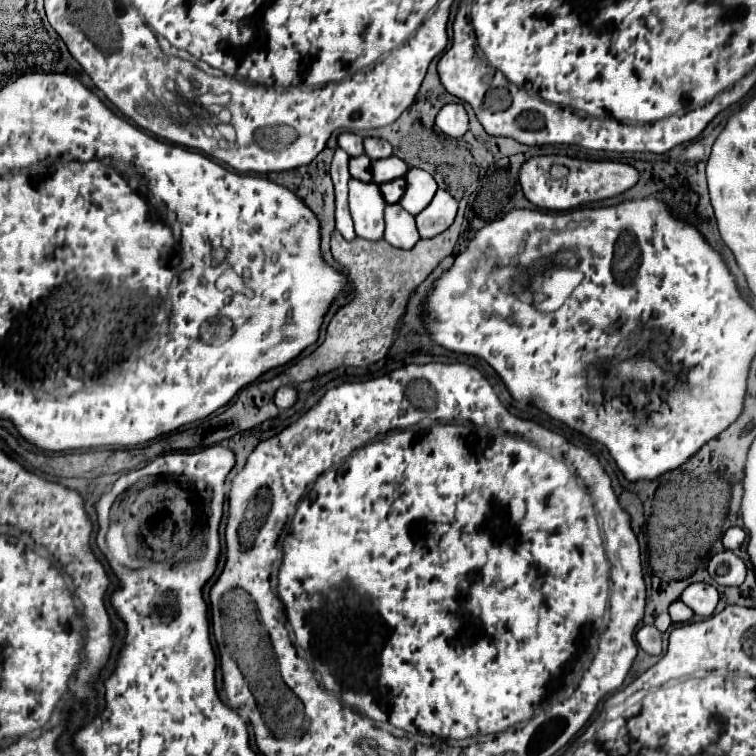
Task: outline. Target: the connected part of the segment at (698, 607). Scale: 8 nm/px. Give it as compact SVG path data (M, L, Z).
M693 583L683 591L681 601L687 607L691 607L695 615L709 617L717 607L719 595L717 595L717 589L713 585L709 585L709 583Z

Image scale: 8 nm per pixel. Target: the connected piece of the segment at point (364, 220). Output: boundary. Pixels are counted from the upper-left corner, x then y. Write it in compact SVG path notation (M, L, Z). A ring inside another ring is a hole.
M357 179L349 181L349 211L355 223L357 237L369 241L383 239L385 205L387 203L375 183L363 183Z

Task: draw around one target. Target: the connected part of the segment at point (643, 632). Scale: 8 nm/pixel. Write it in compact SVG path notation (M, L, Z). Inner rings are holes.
M643 625L637 633L635 639L639 647L649 653L649 655L661 655L661 633L657 631L655 625Z

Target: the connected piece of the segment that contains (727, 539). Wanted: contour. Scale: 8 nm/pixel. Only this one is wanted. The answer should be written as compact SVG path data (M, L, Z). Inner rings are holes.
M729 527L727 531L725 531L725 535L723 535L723 545L725 545L725 549L737 549L737 547L741 547L743 545L743 541L745 541L745 531L741 529L741 527Z

